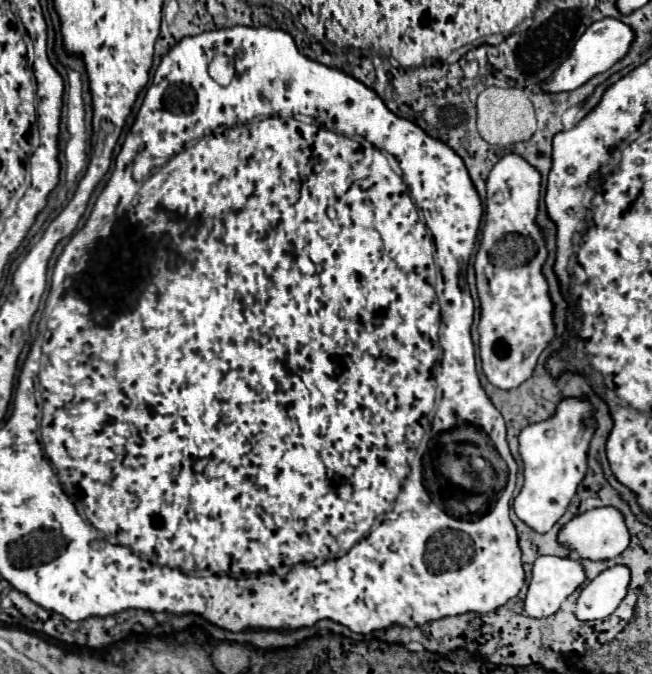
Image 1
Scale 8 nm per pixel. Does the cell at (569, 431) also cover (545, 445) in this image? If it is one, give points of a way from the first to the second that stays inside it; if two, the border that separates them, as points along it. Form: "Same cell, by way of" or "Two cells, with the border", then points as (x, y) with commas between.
Same cell, by way of (561, 442)

